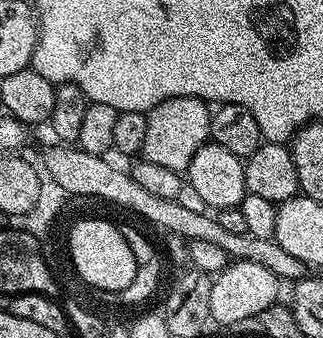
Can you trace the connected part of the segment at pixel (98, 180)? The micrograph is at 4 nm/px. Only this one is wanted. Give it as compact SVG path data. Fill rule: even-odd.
M53 143L53 146L45 153L45 169L47 177L47 172L49 172L50 179L63 192L70 193L73 197L98 197L109 205L130 209L135 216L150 221L155 228L166 229L177 237L185 237L186 242L204 239L207 243L216 243L219 247L223 247L226 258L263 263L263 267L267 267L267 271L271 271L271 275L275 275L282 282L292 283L306 276L306 265L299 259L295 259L295 255L283 251L283 247L279 247L277 241L255 239L255 235L250 233L235 235L224 229L212 212L181 205L180 200L159 199L159 195L151 195L151 191L139 187L139 183L135 183L132 172L125 170L124 173L119 166L112 165L105 157L96 157L69 143ZM200 211L205 213L200 213Z

